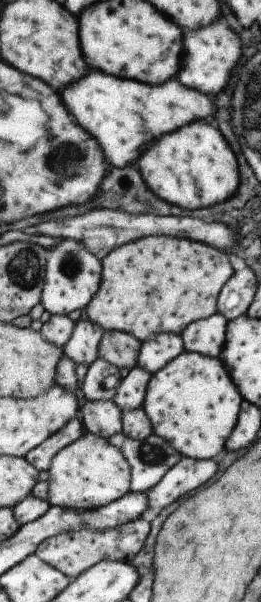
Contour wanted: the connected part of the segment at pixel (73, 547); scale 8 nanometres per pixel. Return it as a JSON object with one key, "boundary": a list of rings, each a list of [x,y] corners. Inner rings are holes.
{"boundary":[[[139,517],[111,529],[95,531],[83,528],[77,531],[63,532],[43,541],[34,554],[46,564],[50,564],[51,567],[58,568],[63,575],[72,580],[101,560],[129,562],[141,549],[149,530],[150,523]]]}

